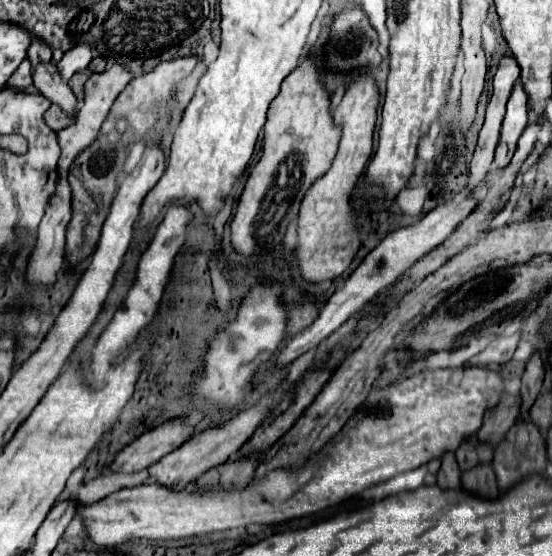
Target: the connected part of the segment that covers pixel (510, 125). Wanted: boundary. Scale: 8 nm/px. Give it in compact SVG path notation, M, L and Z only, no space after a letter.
M517 82L513 86L511 98L507 102L507 114L505 114L501 138L499 138L499 144L495 150L495 164L499 168L505 168L509 164L509 160L513 158L517 140L527 124L529 124L529 96L527 96L525 88L521 86L521 82Z

